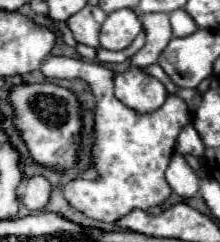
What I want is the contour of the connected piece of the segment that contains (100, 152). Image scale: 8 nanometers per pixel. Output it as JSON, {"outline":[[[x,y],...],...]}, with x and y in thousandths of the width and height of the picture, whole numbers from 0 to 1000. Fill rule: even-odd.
{"outline":[[[218,231],[186,293],[209,322],[245,331],[364,318],[359,326],[400,339],[436,405],[427,595],[409,636],[445,736],[318,744],[291,769],[291,818],[318,835],[318,851],[382,876],[400,901],[455,917],[527,917],[545,893],[600,876],[600,860],[673,868],[764,826],[782,785],[745,736],[745,711],[791,636],[809,554],[827,545],[836,512],[864,504],[845,421],[809,388],[773,388],[718,455],[636,471],[518,405],[518,298],[473,264],[400,264],[345,240]]]}

